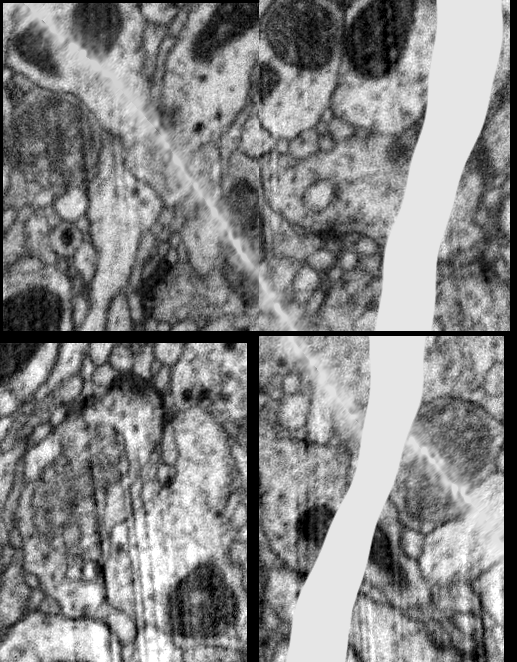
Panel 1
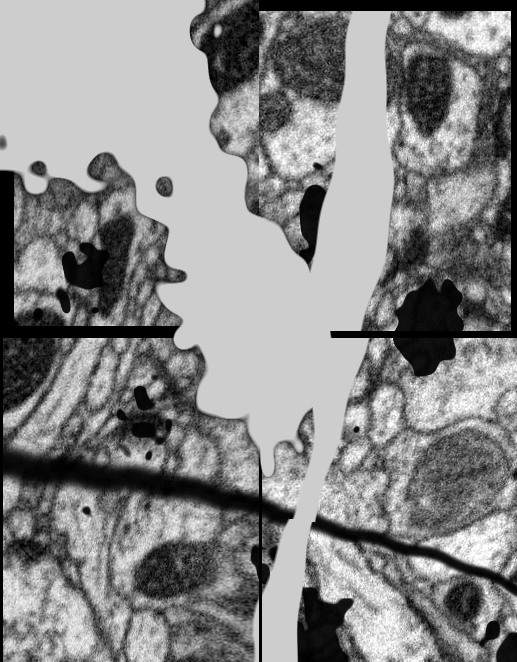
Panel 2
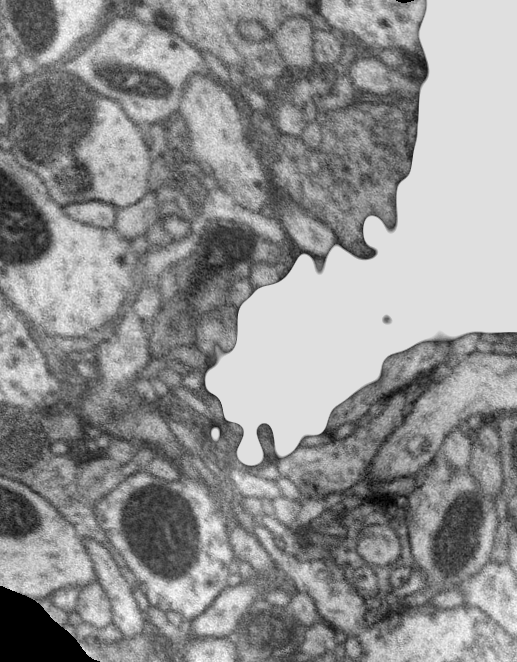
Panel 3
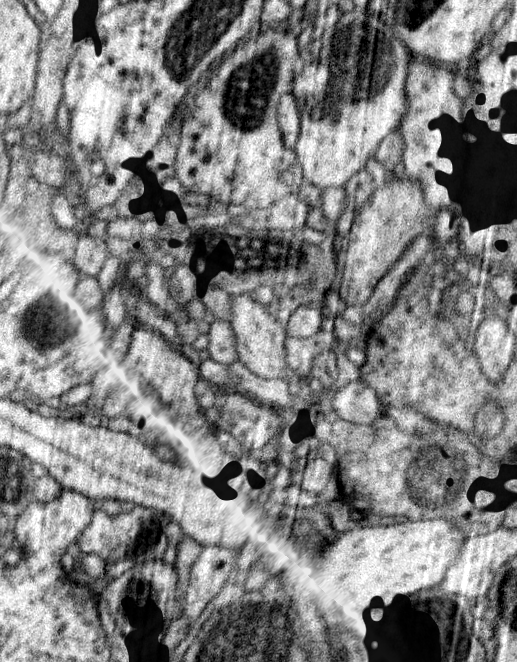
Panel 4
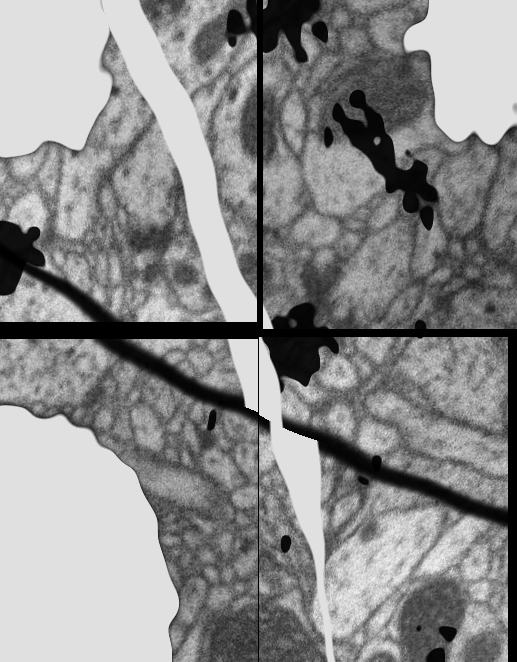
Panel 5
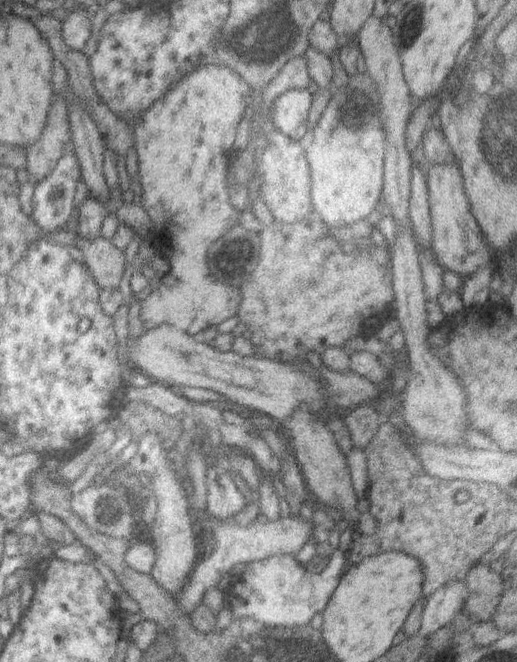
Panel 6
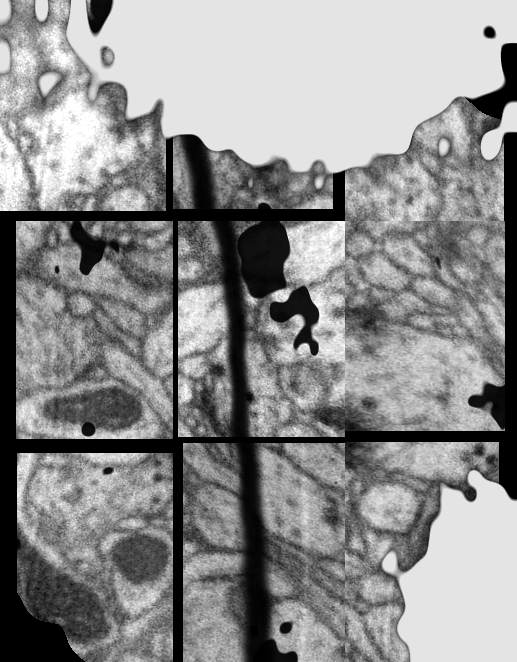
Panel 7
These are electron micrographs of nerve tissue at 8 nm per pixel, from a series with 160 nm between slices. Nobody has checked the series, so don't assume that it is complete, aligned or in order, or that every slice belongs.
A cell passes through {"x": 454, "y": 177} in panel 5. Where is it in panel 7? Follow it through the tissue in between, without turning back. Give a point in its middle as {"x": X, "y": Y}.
{"x": 229, "y": 521}

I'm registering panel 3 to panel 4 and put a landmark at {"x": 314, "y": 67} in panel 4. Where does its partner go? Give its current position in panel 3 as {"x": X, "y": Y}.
{"x": 48, "y": 163}

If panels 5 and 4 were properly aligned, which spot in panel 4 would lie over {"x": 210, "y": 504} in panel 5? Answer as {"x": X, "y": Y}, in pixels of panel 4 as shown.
{"x": 210, "y": 518}

